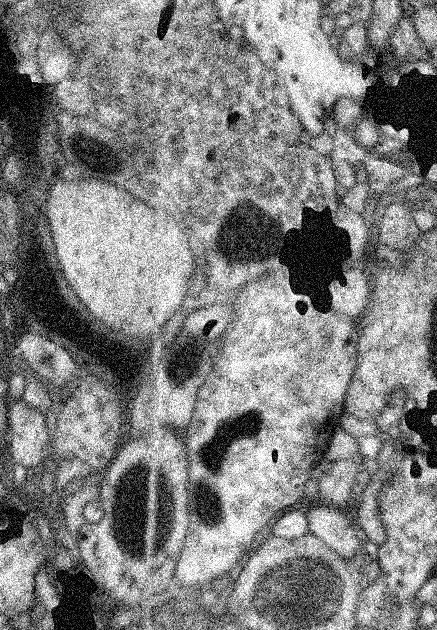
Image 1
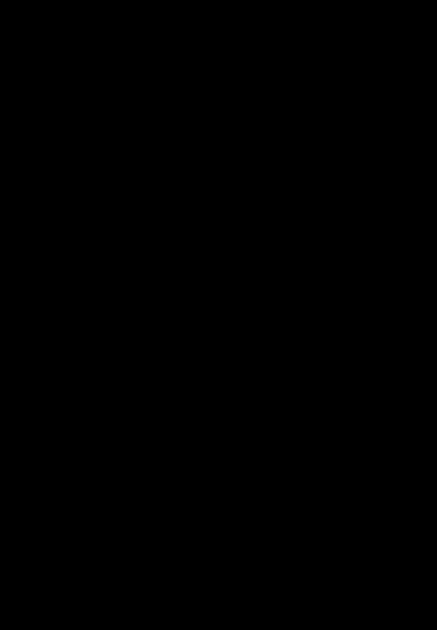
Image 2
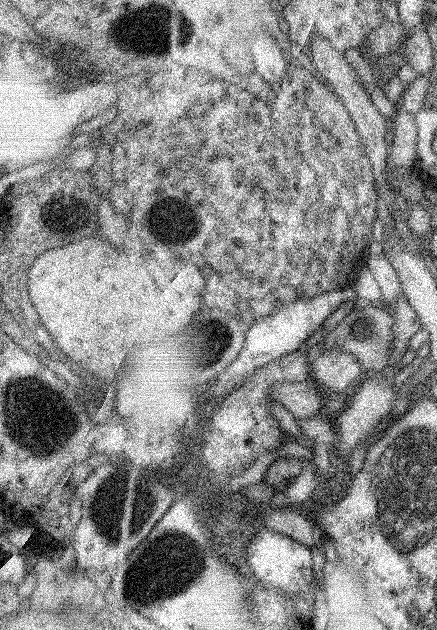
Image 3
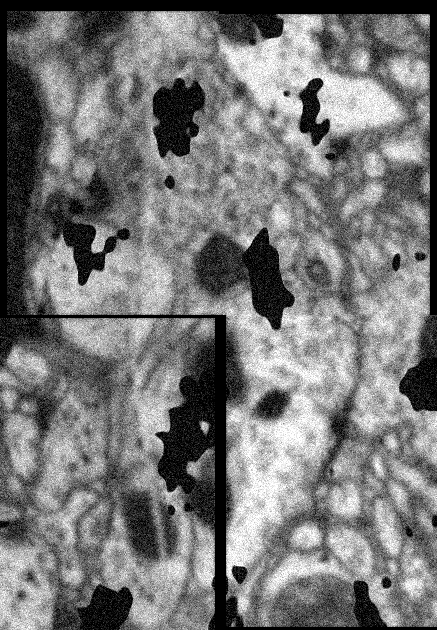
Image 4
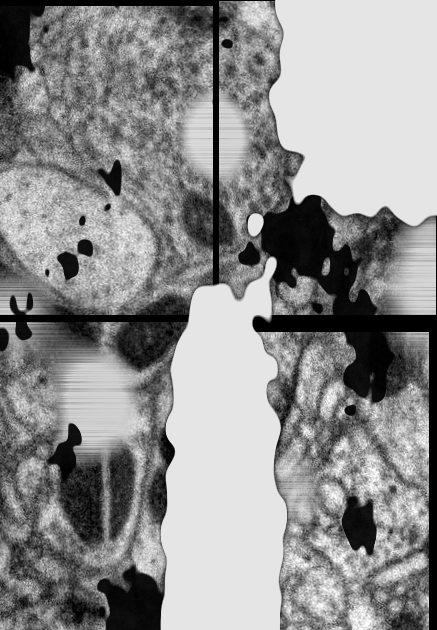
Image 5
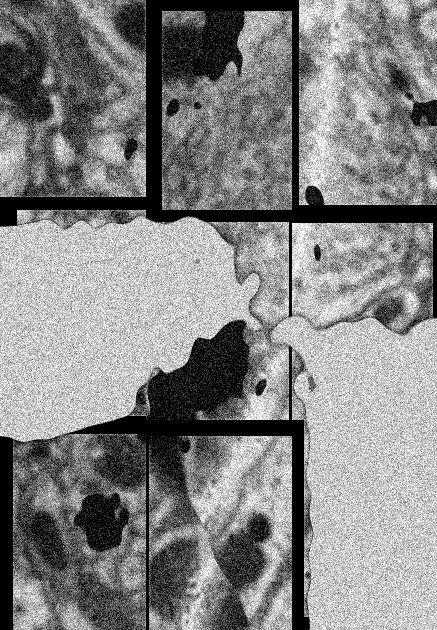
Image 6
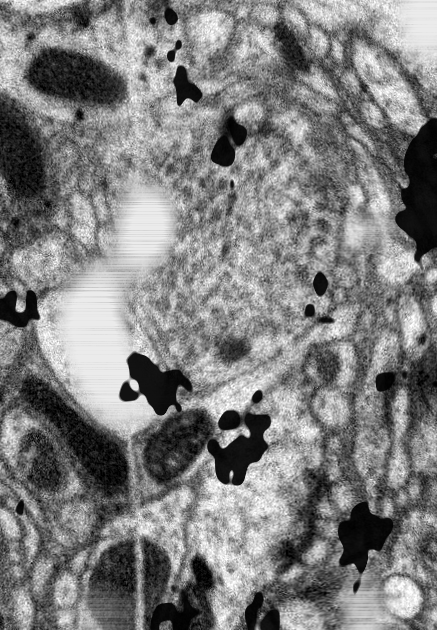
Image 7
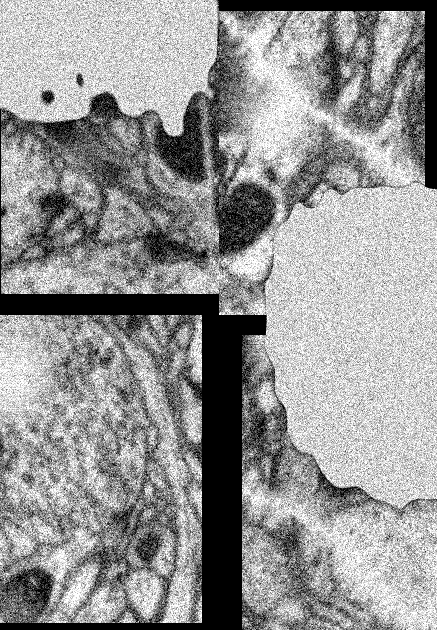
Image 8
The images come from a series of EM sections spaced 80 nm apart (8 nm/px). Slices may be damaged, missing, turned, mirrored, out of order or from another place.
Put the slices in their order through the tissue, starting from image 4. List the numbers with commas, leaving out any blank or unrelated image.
4, 1, 5, 7, 6, 8, 3

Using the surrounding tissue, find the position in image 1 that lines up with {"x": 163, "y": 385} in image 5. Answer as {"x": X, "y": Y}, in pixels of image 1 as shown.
{"x": 204, "y": 404}

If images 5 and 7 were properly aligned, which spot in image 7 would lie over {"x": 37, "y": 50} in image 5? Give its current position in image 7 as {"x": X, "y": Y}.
{"x": 76, "y": 161}

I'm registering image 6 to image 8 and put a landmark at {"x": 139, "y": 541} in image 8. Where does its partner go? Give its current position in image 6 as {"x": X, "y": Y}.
{"x": 384, "y": 311}

